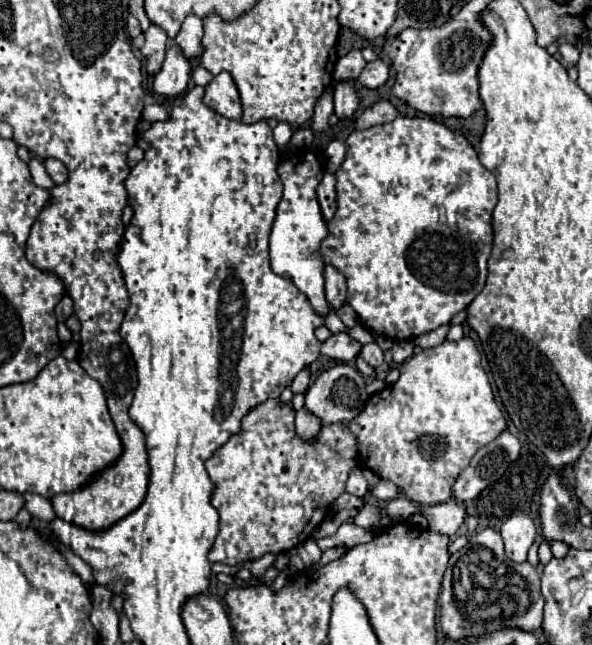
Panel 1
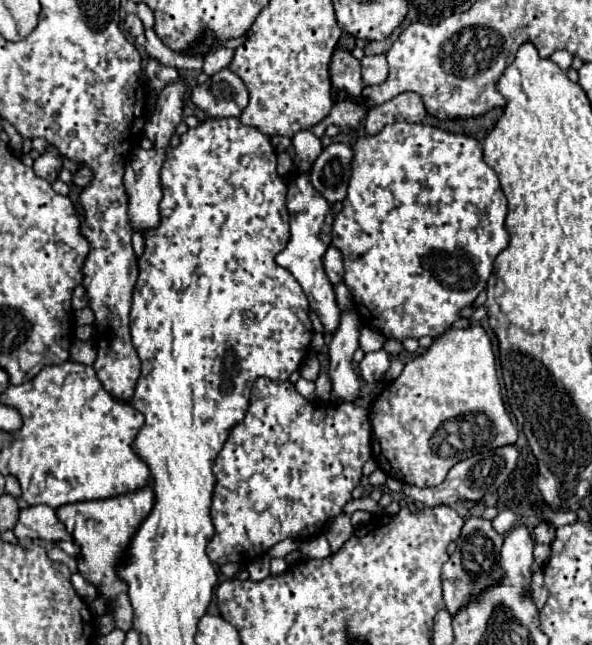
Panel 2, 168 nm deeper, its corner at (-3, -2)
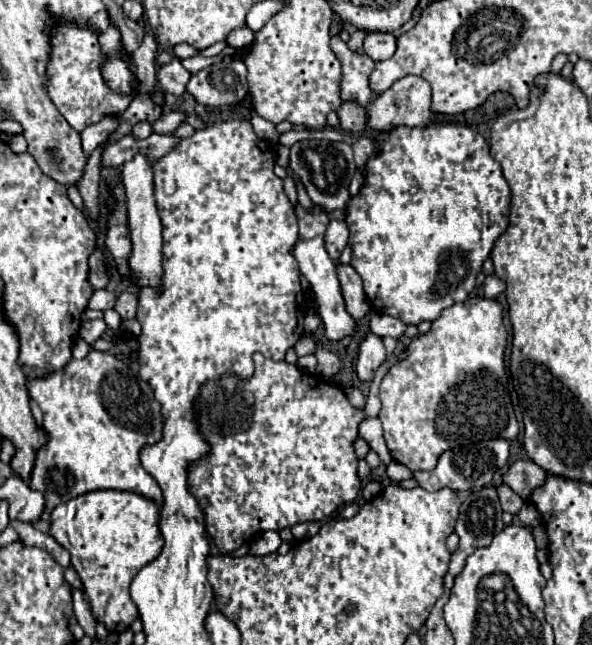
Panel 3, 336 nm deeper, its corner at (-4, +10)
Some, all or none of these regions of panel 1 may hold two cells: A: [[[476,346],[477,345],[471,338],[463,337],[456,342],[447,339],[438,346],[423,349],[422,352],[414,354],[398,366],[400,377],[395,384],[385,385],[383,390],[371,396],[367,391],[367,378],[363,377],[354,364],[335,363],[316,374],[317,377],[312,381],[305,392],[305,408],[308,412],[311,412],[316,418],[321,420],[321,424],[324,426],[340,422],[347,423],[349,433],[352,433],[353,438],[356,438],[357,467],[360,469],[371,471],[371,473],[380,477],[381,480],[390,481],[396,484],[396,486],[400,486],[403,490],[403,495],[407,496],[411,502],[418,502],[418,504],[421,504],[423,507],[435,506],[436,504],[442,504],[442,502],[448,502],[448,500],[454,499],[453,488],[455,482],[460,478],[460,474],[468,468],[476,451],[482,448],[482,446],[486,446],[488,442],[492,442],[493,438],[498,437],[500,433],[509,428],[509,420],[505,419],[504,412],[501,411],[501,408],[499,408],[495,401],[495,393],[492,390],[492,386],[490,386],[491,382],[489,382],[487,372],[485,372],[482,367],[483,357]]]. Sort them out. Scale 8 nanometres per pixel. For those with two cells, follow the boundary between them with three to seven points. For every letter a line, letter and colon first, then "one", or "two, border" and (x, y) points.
A: two, border (370, 396), (359, 412), (347, 423)

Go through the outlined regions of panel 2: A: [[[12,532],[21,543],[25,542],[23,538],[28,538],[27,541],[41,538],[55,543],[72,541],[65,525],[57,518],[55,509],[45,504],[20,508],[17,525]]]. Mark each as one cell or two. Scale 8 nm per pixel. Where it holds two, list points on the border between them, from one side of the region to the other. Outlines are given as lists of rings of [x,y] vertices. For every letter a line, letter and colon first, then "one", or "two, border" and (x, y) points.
A: one

